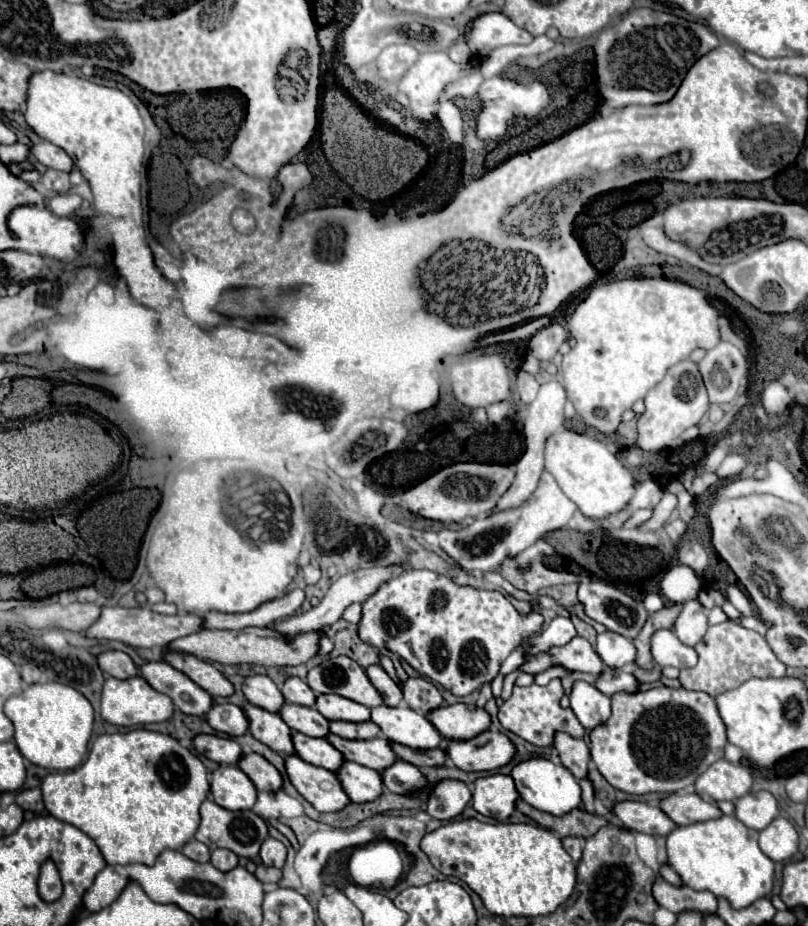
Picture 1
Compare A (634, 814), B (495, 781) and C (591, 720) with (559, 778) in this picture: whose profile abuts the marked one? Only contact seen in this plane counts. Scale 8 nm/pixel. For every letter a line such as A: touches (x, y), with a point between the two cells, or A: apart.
A: apart
B: touches (514, 786)
C: apart

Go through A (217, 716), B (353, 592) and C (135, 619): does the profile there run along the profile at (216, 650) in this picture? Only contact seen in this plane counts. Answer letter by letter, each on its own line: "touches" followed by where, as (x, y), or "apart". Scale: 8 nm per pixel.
A: apart
B: touches (296, 634)
C: touches (184, 636)

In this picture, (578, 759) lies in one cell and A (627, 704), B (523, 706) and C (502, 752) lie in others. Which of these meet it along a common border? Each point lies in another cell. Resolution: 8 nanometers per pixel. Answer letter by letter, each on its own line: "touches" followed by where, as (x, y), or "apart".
A: touches (589, 752)
B: touches (566, 733)
C: apart

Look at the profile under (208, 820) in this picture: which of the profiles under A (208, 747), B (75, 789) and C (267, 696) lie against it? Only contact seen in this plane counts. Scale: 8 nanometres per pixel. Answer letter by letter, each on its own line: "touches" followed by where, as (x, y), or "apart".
A: apart
B: touches (199, 818)
C: apart

